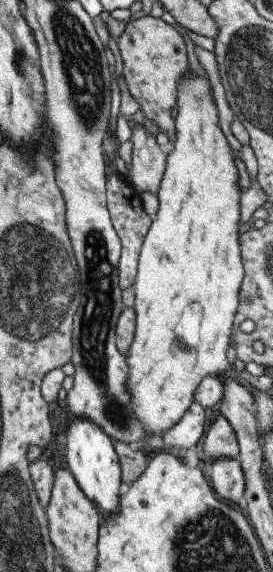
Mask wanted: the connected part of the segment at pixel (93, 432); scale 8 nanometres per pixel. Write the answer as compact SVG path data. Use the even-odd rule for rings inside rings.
M71 417L67 422L66 443L61 441L64 449L64 459L66 465L72 472L74 479L84 495L92 500L92 505L96 507L104 519L118 515L120 511L120 494L123 490L121 480L120 462L118 455L112 446L113 441L92 421Z

